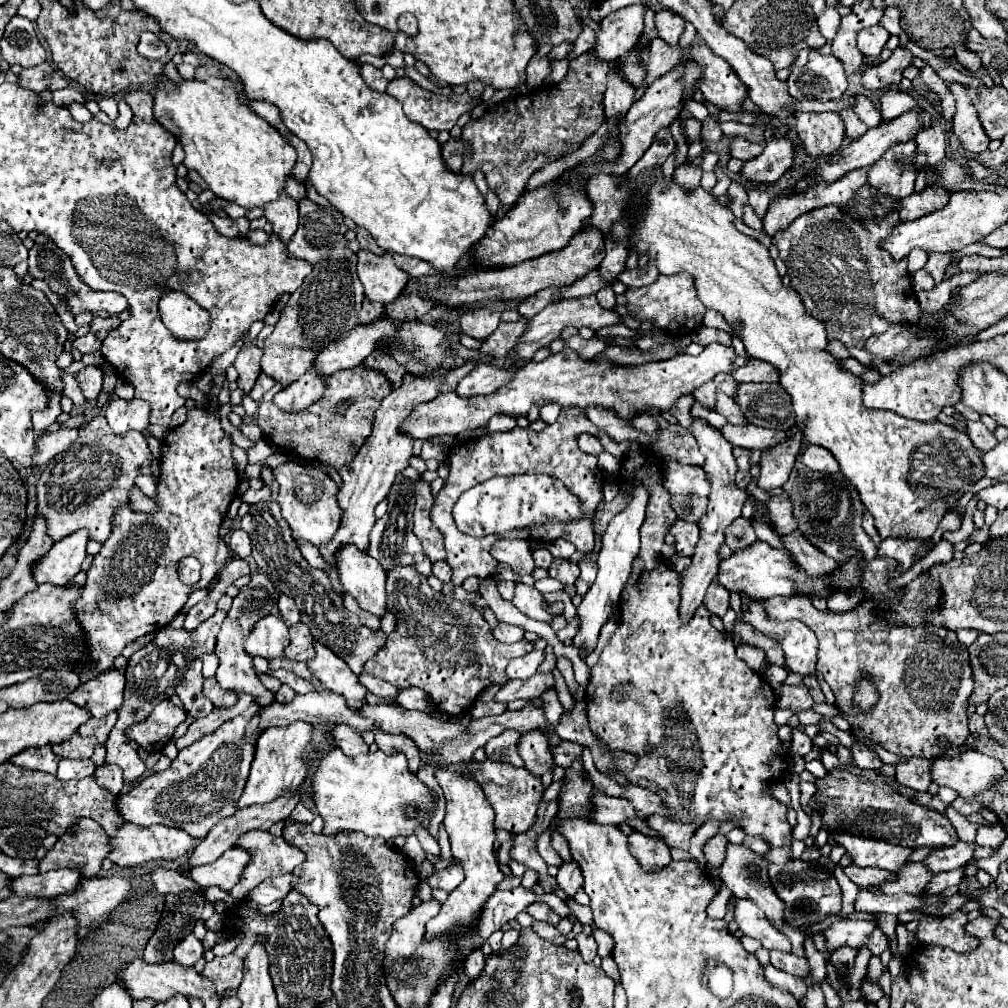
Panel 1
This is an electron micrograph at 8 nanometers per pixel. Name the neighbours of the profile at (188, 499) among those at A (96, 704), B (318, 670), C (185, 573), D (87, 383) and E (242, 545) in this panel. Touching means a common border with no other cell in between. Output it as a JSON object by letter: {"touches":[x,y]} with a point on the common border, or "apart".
{"A":{"touches":[106,669]},"B":"apart","C":{"touches":[199,563]},"D":"apart","E":{"touches":[228,547]}}

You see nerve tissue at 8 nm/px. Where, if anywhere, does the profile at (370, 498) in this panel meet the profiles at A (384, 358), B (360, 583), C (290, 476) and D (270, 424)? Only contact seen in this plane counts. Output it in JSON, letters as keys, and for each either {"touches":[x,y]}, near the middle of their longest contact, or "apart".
{"A":{"touches":[401,382]},"B":{"touches":[344,546]},"C":{"touches":[339,522]},"D":{"touches":[370,433]}}

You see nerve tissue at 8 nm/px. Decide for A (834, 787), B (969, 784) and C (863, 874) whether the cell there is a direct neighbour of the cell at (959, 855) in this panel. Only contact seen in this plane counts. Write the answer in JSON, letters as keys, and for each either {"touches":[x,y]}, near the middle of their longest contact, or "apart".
{"A":{"touches":[946,846]},"B":"apart","C":"apart"}

